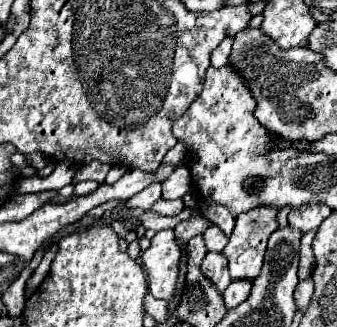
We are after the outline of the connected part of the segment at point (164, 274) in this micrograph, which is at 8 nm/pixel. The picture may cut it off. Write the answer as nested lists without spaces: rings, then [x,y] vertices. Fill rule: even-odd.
[[[173,229],[157,231],[151,239],[151,247],[141,251],[141,265],[147,273],[149,293],[157,299],[171,299],[177,283],[179,245],[173,237]]]

